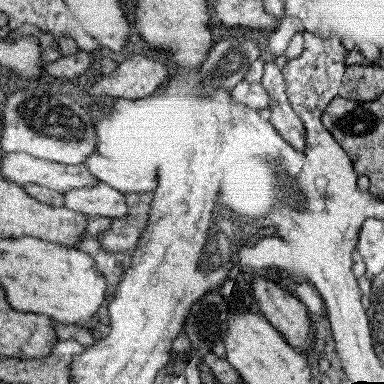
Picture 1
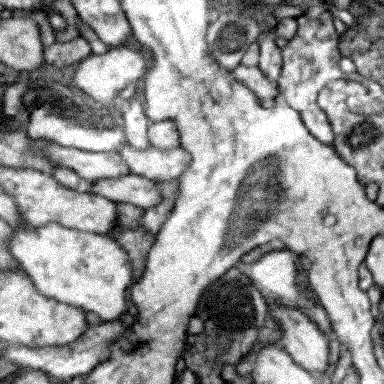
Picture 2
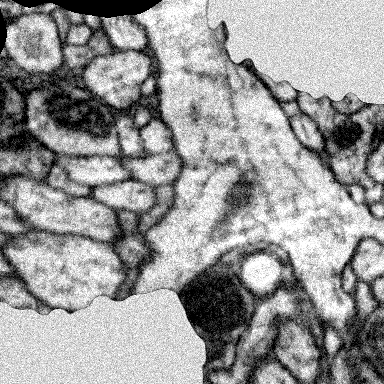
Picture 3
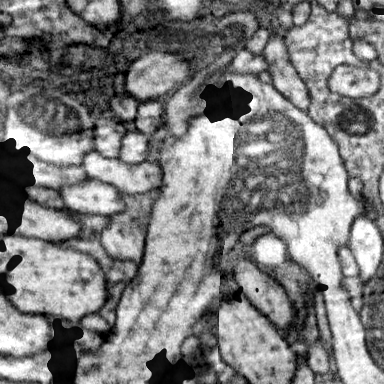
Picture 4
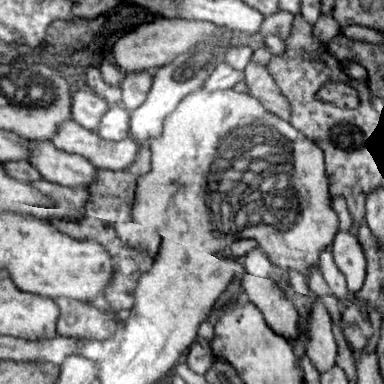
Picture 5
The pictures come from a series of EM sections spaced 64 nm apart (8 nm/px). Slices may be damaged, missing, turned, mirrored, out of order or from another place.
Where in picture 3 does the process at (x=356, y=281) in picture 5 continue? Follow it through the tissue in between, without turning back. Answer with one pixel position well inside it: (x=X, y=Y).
(x=371, y=260)

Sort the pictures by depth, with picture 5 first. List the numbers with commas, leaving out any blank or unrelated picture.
5, 4, 1, 2, 3

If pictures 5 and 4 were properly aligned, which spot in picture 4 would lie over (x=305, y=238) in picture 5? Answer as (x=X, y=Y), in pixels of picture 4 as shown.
(x=320, y=225)

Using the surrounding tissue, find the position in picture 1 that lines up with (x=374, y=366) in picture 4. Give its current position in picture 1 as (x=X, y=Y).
(x=381, y=368)

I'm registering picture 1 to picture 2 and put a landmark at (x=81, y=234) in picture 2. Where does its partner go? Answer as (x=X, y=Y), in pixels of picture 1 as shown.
(x=60, y=251)

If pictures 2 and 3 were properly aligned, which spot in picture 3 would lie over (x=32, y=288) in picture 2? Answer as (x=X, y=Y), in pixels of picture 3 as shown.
(x=18, y=289)

